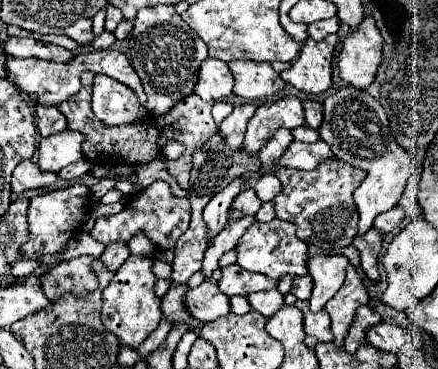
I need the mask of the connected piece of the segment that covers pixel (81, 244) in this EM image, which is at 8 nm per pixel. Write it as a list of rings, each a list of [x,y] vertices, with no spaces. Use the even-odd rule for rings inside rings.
[[[77,233],[71,243],[67,245],[67,251],[63,251],[63,261],[79,257],[79,255],[91,255],[91,257],[101,257],[101,253],[105,251],[105,247],[101,243],[97,243],[93,237],[89,237],[89,233]]]

